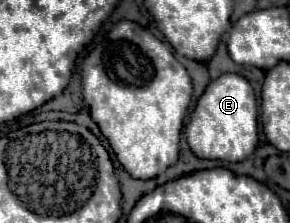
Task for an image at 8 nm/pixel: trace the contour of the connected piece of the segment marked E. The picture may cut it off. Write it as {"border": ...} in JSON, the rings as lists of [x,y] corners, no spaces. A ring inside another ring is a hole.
{"border":[[[224,73],[214,79],[198,99],[190,123],[186,125],[190,149],[200,159],[244,161],[258,145],[258,105],[252,85],[236,73]]]}

